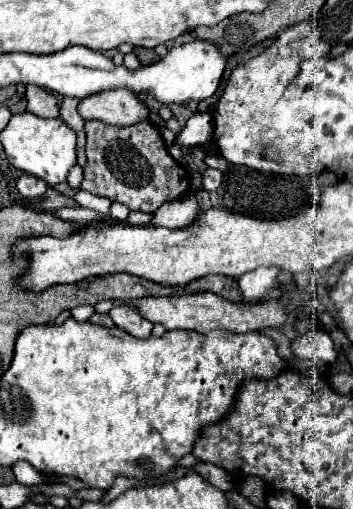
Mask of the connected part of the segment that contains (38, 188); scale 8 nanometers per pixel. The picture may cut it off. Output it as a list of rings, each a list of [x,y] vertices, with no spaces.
[[[21,175],[21,179],[17,181],[17,189],[19,189],[23,199],[33,199],[33,197],[43,195],[47,185],[41,179],[33,177],[33,175]]]

